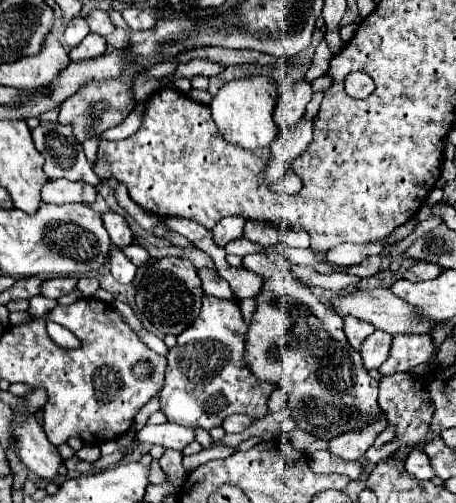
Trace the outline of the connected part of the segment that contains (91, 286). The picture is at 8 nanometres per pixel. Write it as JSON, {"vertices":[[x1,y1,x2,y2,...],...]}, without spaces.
{"vertices":[[88,276,78,278,78,290,80,290,86,298,90,298,98,288,100,288,100,286,98,286,98,280,96,280,96,278,88,278]]}

